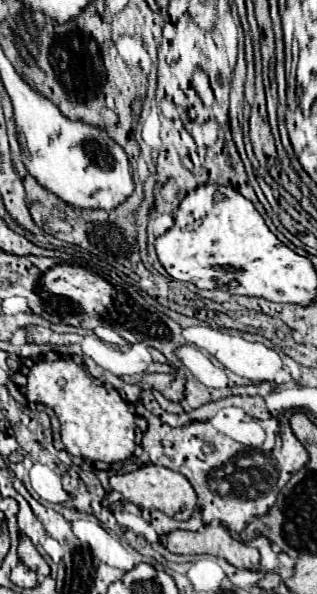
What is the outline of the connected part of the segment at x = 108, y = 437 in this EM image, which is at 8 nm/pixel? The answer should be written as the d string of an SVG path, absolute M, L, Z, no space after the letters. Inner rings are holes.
M62 356L52 362L36 362L27 374L25 391L28 403L46 404L56 412L68 454L108 464L124 462L132 456L136 448L136 415L128 410L128 402L124 402L114 388L98 384L72 358Z

